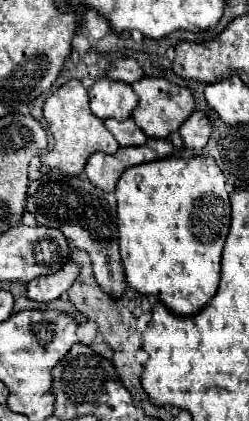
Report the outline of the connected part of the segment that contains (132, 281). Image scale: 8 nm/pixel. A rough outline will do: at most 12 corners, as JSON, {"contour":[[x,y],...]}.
{"contour":[[213,157],[117,183],[127,285],[179,317],[217,293],[231,205]]}

